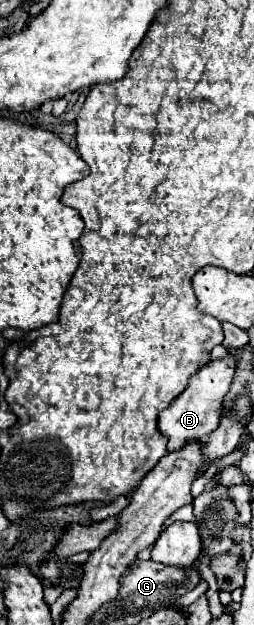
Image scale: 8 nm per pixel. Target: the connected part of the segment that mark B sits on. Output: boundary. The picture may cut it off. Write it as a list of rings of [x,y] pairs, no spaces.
[[[229,353],[225,359],[205,365],[205,369],[201,369],[197,375],[191,377],[187,389],[177,399],[173,399],[173,403],[167,409],[159,413],[157,427],[167,437],[167,451],[179,451],[187,443],[203,441],[209,433],[213,433],[219,427],[221,413],[225,411],[221,401],[233,381],[233,369],[235,369],[233,353]]]

